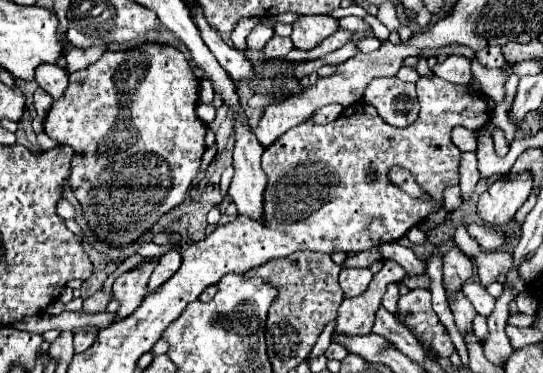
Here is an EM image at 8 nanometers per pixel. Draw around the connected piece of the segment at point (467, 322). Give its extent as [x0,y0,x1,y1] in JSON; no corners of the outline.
[448,290,476,334]

